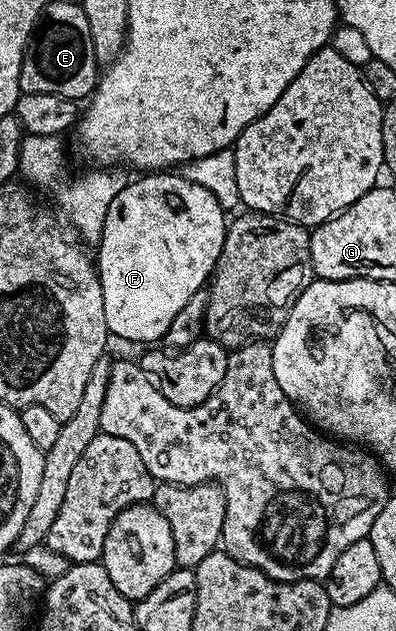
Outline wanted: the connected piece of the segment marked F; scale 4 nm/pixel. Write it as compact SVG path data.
M144 173L139 177L128 182L106 209L106 225L98 244L98 274L109 336L152 345L155 339L163 340L174 313L211 280L224 244L226 212L210 189L191 183L183 174Z

